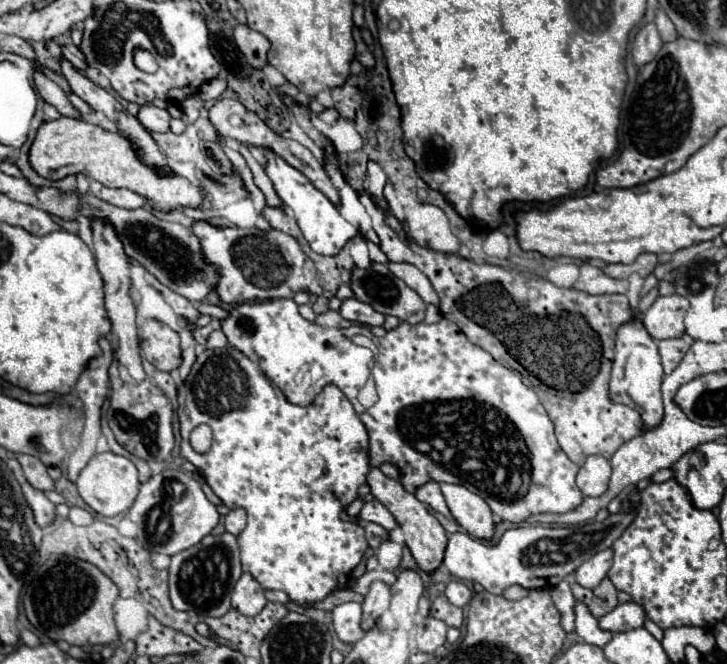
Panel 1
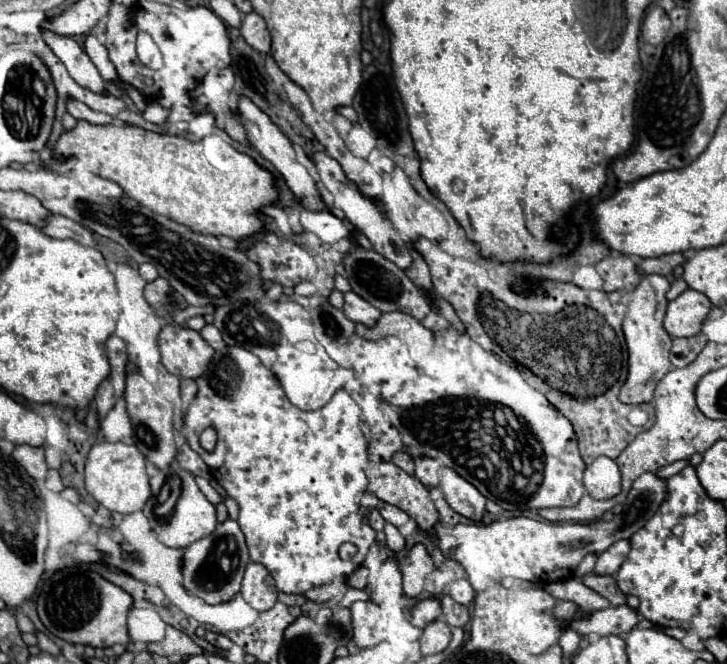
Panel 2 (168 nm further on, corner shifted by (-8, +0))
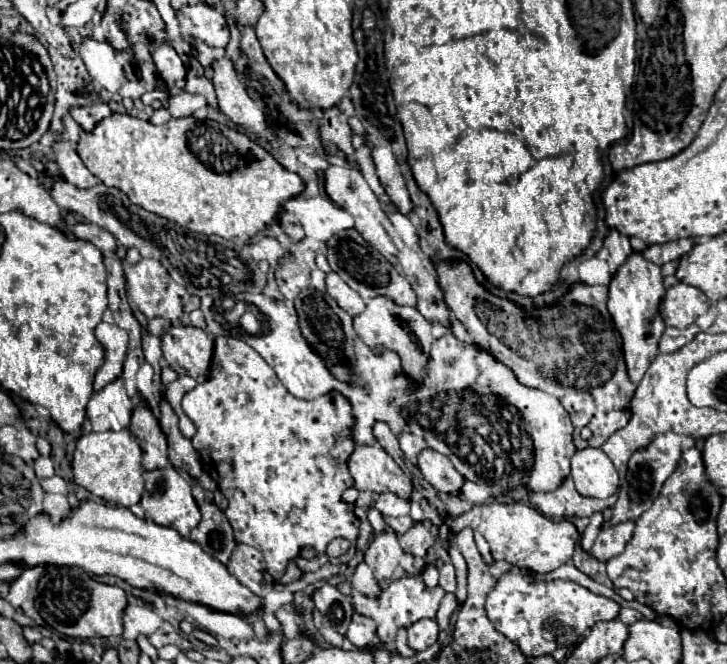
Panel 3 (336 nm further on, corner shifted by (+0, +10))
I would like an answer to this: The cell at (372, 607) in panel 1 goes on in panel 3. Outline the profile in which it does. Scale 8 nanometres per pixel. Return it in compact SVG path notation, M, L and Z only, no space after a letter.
M384 531L376 535L364 551L364 563L374 569L376 581L382 581L382 583L394 577L402 557L404 557L404 551L396 541L394 531Z

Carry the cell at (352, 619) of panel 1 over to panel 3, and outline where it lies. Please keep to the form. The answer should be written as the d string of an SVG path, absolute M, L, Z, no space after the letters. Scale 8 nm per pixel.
M354 613L346 631L346 639L356 647L372 645L376 641L376 623L368 617Z

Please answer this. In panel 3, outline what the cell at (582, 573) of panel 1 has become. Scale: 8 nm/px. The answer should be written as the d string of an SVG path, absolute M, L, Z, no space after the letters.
M632 521L614 523L614 525L604 525L604 527L598 531L598 537L596 537L590 553L592 553L598 561L612 559L614 555L618 555L618 553L626 547L626 543L628 543L630 537L632 537L632 529L634 529L634 523L632 523Z

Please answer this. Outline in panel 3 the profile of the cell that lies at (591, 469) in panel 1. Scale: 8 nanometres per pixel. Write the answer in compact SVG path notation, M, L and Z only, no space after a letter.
M596 447L578 449L574 453L570 477L582 497L596 499L615 494L621 483L614 463Z

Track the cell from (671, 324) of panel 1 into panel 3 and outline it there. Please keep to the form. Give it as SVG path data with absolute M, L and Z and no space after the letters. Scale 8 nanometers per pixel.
M678 283L668 289L662 301L662 317L666 325L684 329L692 325L696 315L702 315L708 305L710 301L700 289L694 289L686 283Z

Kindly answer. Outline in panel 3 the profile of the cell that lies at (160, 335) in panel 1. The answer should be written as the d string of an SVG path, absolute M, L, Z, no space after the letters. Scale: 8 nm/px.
M170 325L162 335L164 361L176 373L188 377L198 377L206 371L212 347L212 335L192 325Z

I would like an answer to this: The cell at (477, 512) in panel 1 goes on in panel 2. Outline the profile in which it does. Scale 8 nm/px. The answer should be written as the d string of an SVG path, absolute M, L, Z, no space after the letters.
M444 467L440 473L440 489L448 505L474 521L480 521L486 513L486 497L466 479L462 479L454 469Z

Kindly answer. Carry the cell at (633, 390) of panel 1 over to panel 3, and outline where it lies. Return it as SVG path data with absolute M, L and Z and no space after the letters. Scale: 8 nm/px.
M634 253L626 259L626 263L616 271L610 287L608 287L608 303L606 309L612 315L618 331L622 333L624 349L630 351L636 359L634 369L630 371L630 379L634 383L640 381L646 367L654 361L658 351L658 339L662 337L666 325L660 315L660 303L664 299L666 288L663 284L662 267L644 259L642 253Z

